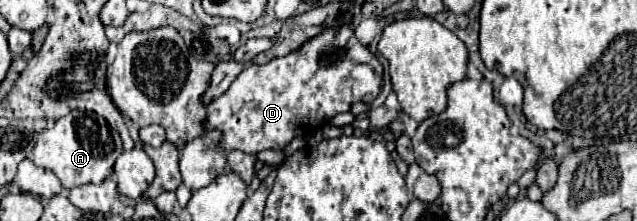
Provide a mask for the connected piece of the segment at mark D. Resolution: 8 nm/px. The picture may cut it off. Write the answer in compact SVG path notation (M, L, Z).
M341 26L337 30L325 30L319 36L305 42L299 50L283 56L273 58L267 64L249 64L245 70L235 78L235 82L229 86L229 90L213 100L207 106L207 128L219 128L223 132L221 148L225 152L231 150L243 150L257 154L261 150L273 148L281 150L285 148L295 136L309 136L311 132L319 130L321 124L329 122L339 112L349 112L353 102L373 102L381 90L383 80L383 66L381 62L367 50L367 46L359 44L359 40L353 34L351 26Z

